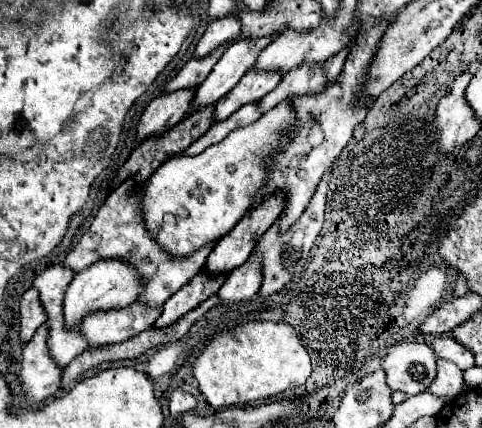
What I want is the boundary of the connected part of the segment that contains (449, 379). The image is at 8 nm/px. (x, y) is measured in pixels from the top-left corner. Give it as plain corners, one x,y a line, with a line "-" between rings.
437,359
437,377
429,387
429,393
441,399
455,399
463,391
463,371
447,359

